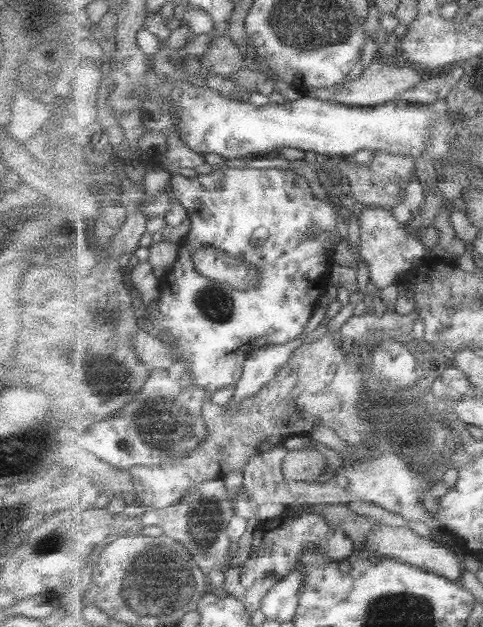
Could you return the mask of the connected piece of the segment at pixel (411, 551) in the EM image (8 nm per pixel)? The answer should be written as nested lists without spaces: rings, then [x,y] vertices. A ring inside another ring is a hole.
[[[379,524],[371,532],[371,536],[365,540],[364,546],[385,557],[405,561],[407,564],[415,565],[417,568],[426,569],[432,573],[439,573],[439,576],[446,576],[455,582],[461,583],[461,578],[466,572],[461,557],[453,551],[453,548],[450,548],[449,545],[438,544],[431,537],[416,534],[408,525],[397,527]]]

